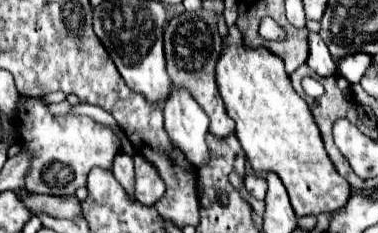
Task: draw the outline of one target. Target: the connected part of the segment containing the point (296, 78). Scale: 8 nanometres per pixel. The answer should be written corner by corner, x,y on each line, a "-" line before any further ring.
304,63
302,67
298,67
298,69
290,75
290,79
292,79
292,87
296,89
296,93
304,93
304,91
302,91
302,87
300,87
300,79
302,79
304,75
312,75
312,77
314,77
314,71
312,71
306,63

